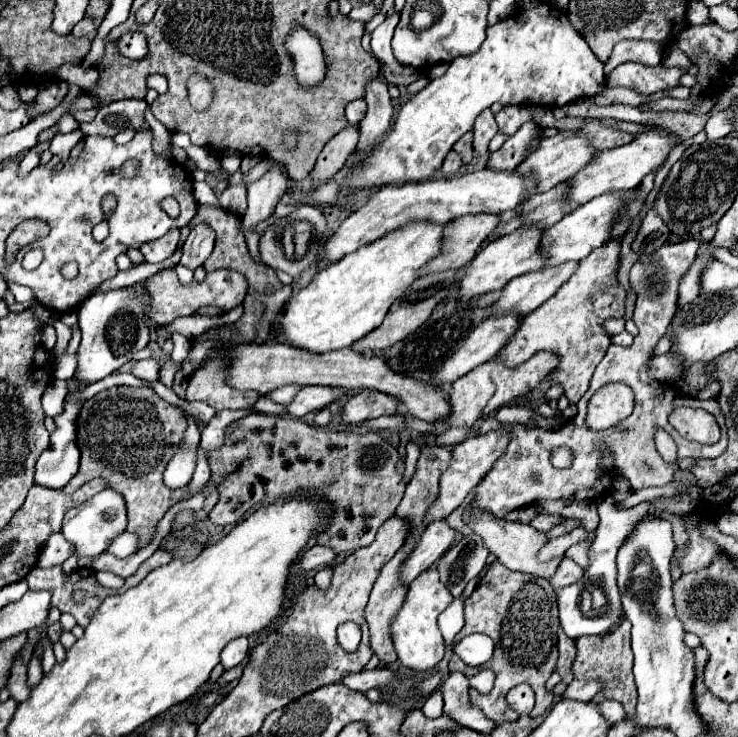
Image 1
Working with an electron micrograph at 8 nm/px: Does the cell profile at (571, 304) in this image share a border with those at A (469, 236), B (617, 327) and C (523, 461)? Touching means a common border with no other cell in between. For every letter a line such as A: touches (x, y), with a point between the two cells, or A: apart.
A: apart
B: touches (602, 325)
C: touches (593, 373)

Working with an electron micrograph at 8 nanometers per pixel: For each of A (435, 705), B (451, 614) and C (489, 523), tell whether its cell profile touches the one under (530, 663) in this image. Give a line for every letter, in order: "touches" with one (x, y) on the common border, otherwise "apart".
A: apart
B: touches (463, 611)
C: touches (521, 571)

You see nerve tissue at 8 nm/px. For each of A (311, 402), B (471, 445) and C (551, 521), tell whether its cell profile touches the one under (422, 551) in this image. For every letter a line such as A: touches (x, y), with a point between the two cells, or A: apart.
A: apart
B: touches (434, 520)
C: apart

